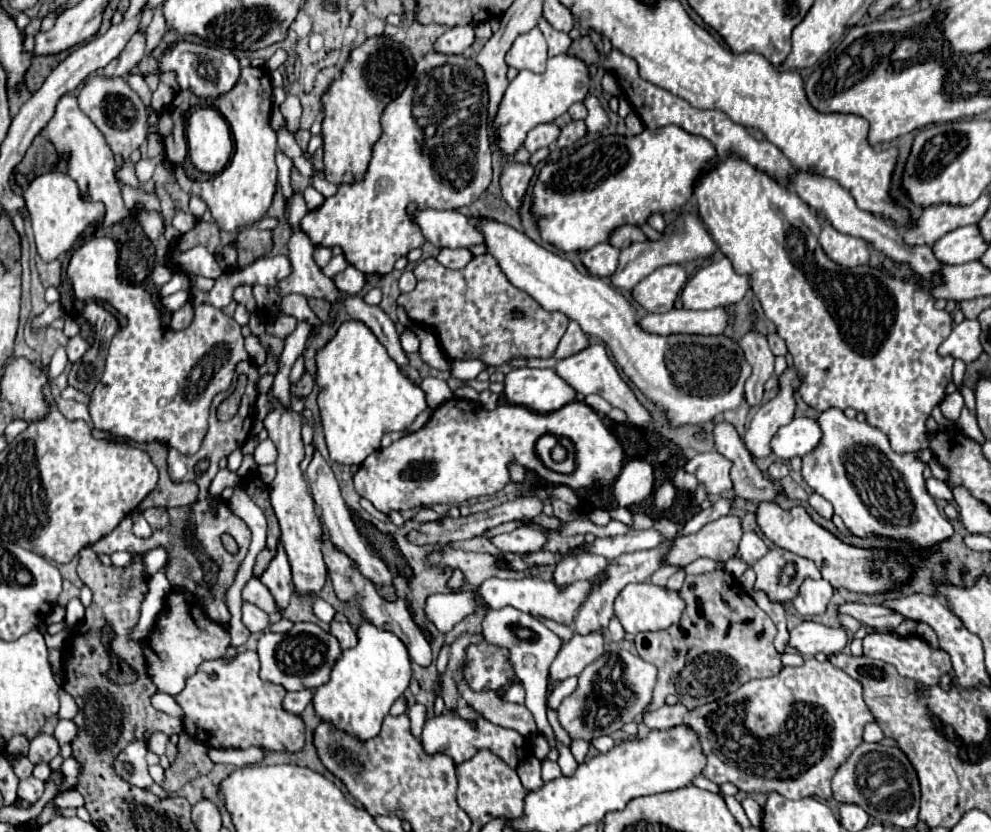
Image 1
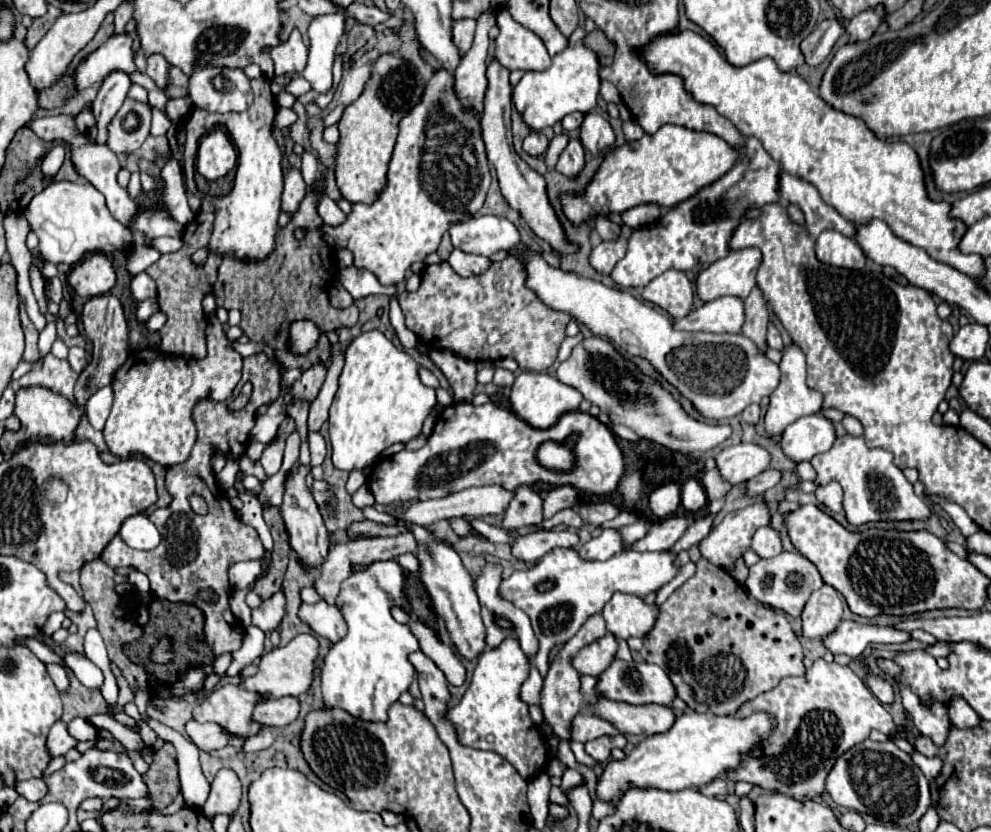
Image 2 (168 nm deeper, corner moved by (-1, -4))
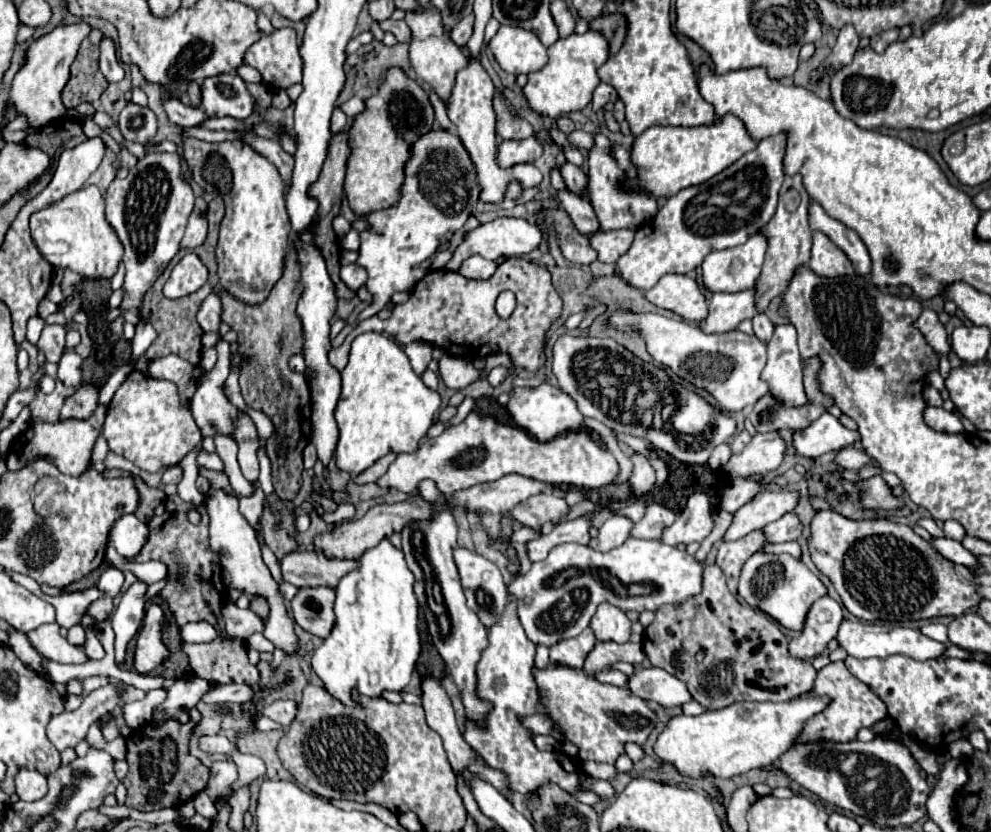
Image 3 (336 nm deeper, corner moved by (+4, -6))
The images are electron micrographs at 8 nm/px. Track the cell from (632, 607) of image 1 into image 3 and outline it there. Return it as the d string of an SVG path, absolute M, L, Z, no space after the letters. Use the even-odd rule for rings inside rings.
M609 603L599 605L589 627L597 641L625 643L629 641L629 635L631 635L631 621L625 617L625 613L619 607Z

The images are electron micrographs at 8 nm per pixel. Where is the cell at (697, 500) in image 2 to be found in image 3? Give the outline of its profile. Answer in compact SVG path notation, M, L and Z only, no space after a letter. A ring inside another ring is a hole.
M693 493L687 501L685 511L679 515L679 519L663 531L661 541L667 545L679 545L679 543L701 543L713 529L713 513L709 505L709 497L705 493Z

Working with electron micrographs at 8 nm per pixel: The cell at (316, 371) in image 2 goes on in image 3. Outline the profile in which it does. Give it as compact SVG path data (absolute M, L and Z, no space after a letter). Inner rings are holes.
M507 259L487 281L473 281L457 271L429 271L411 291L411 297L403 305L395 305L393 315L381 321L377 315L361 321L343 341L341 347L331 349L329 361L341 371L347 365L347 355L353 339L367 332L389 333L401 345L411 341L425 341L429 345L445 349L449 355L463 359L483 359L495 351L507 351L513 357L517 369L539 371L545 363L545 331L561 315L561 299L551 285L551 275L545 267L527 259ZM501 291L513 291L517 297L517 309L503 321L495 313L495 299Z

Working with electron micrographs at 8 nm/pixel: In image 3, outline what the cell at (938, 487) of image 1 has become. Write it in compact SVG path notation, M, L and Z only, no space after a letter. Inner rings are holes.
M945 521L943 531L945 531L945 535L947 535L949 539L955 539L955 541L961 541L961 539L965 537L965 529L963 529L961 523L957 523L957 521Z

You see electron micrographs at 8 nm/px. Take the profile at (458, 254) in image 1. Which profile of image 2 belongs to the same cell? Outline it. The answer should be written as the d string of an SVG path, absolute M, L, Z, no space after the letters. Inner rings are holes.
M454 249L448 257L448 265L462 277L472 277L472 275L480 275L488 269L490 259L482 257L482 255L472 255L472 253L464 253L460 249Z

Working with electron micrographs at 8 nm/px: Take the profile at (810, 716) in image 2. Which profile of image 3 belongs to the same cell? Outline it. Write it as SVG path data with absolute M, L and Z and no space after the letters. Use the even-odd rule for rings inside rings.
M835 661L835 663L829 663L827 667L823 667L817 675L813 691L807 695L809 697L811 695L815 695L815 697L829 695L831 703L823 713L817 713L813 719L807 721L807 725L803 727L797 741L839 741L839 743L853 741L861 727L871 727L879 719L887 717L885 703L865 683L861 683L857 677L853 677L847 671L843 661Z

